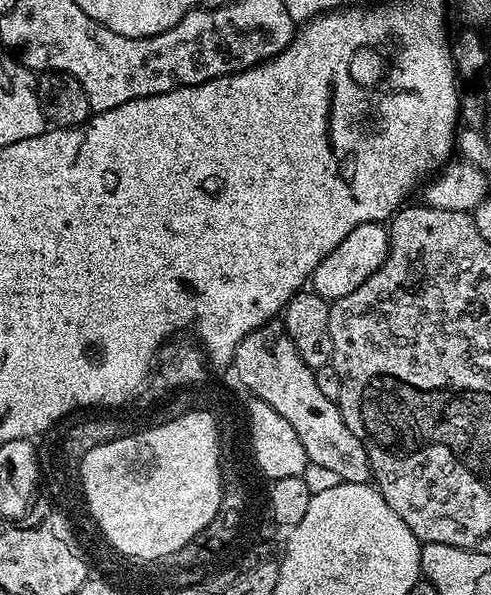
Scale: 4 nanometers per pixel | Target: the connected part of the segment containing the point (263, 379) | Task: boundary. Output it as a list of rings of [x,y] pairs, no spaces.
[[[268,324],[246,334],[235,353],[234,370],[240,384],[248,390],[248,395],[269,404],[269,408],[275,409],[280,416],[285,416],[285,420],[289,420],[289,424],[293,424],[293,432],[297,432],[297,440],[301,440],[301,448],[305,448],[308,463],[312,467],[320,466],[321,469],[336,474],[334,477],[341,482],[372,481],[369,456],[361,440],[357,440],[357,436],[349,432],[349,424],[345,424],[341,416],[339,403],[326,398],[321,388],[317,388],[315,371],[305,364],[305,360],[301,360],[297,348],[293,348],[293,340],[289,340],[287,331],[282,325]]]

